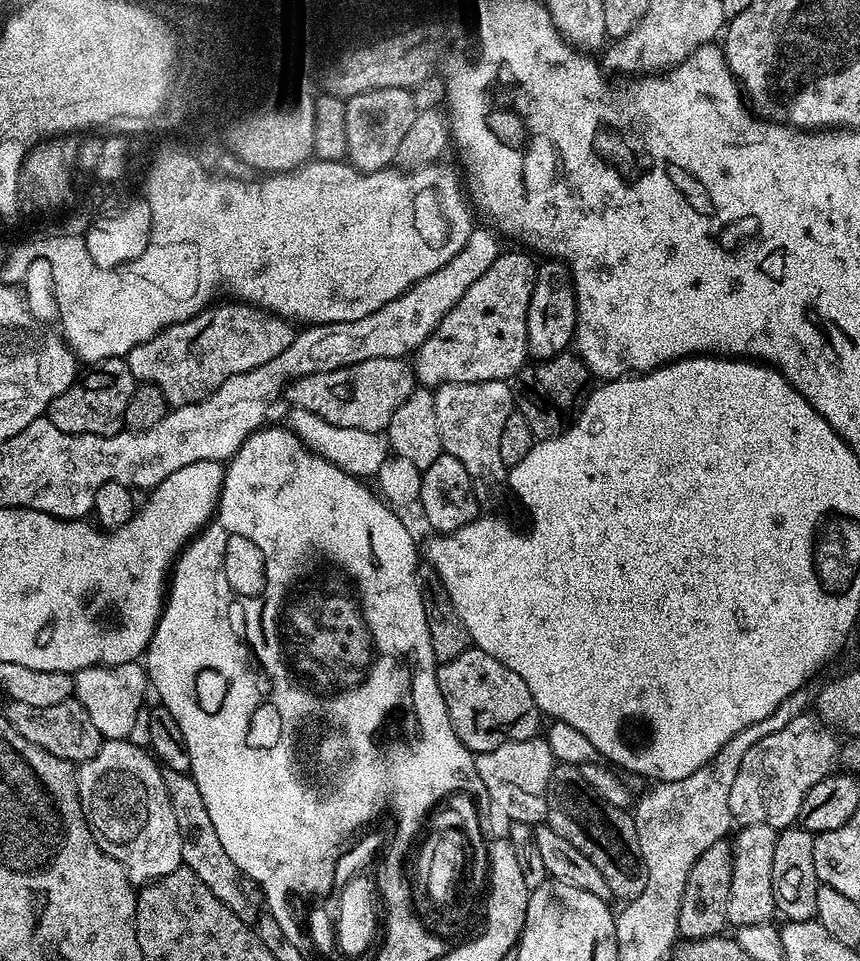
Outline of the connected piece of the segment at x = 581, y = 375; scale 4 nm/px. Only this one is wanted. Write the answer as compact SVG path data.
M571 351L560 352L554 358L529 363L520 369L511 385L515 411L530 422L536 440L549 440L561 436L568 425L580 415L590 391L590 373L579 355Z

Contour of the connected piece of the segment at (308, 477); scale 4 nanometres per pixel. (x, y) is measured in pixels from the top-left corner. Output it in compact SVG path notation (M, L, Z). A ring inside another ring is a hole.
M265 426L251 432L235 456L227 461L216 513L180 553L170 573L164 611L146 653L151 687L160 695L162 707L178 722L178 730L182 730L190 758L190 775L201 791L218 839L234 865L243 869L244 875L260 888L267 901L267 911L284 929L289 926L290 906L286 902L289 890L300 891L300 896L312 896L316 900L312 918L318 918L318 914L322 916L324 893L338 896L344 876L356 872L367 860L368 852L379 846L366 830L372 828L372 820L376 820L380 808L396 804L399 820L412 826L420 823L440 799L481 791L476 756L458 738L438 690L438 665L430 646L430 630L426 630L426 610L422 610L416 544L407 526L396 517L399 515L364 484L367 483L314 453L287 427ZM384 720L392 720L392 736L396 740L380 740L380 724ZM307 872L308 884L305 884L301 880Z

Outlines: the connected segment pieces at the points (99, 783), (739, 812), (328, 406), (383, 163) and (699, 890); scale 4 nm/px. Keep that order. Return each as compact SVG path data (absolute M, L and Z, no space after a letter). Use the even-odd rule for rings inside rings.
M128 738L104 740L98 754L94 754L94 758L83 761L79 765L76 789L80 795L82 814L90 826L92 837L96 839L96 845L124 867L124 873L128 875L133 885L143 886L151 884L153 880L160 880L182 866L183 842L180 840L171 798L168 797L164 785L164 772L161 765L154 759L151 751L143 747L140 749L138 745L131 744L132 742Z
M812 714L795 716L782 730L766 734L762 742L754 742L738 766L734 786L730 786L730 810L737 825L769 824L783 830L795 825L803 799L811 788L829 776L838 764L837 733Z
M370 358L322 374L306 374L293 380L284 390L283 399L298 410L316 414L336 427L349 427L383 433L394 410L410 398L418 381L413 365L404 358Z
M387 88L351 97L344 105L346 122L347 163L360 172L377 172L395 161L402 138L414 126L418 105L411 91L406 88Z
M727 839L714 842L694 862L686 890L682 894L678 914L678 932L684 940L701 940L721 935L728 924L728 903L730 902L730 882L732 881L732 845Z

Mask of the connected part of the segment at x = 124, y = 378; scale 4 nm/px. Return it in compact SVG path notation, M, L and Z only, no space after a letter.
M124 358L101 360L93 368L96 369L89 376L81 375L72 387L50 402L46 418L72 436L117 436L124 428L126 402L130 402L138 382Z

